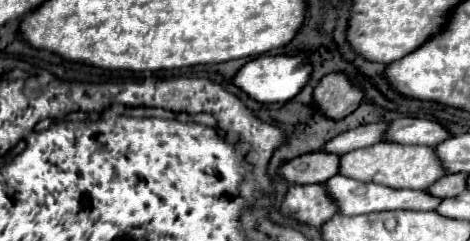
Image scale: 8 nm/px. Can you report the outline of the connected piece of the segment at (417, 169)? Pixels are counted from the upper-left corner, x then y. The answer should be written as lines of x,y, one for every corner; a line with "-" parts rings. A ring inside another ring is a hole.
376,143
364,149
350,151
340,157
340,175
358,179
362,183
378,183
392,189
426,189
446,173
434,157
434,149
426,145
398,145
398,143

